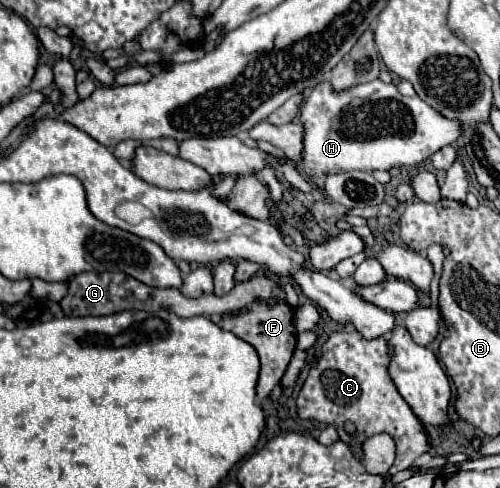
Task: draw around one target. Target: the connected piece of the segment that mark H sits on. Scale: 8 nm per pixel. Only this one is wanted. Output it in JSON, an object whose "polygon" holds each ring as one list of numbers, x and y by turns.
{"polygon":[[380,79,340,95,332,93,330,83,320,83,308,95,304,111,300,109,300,119,306,131,302,171,308,177,332,171,388,171,398,165,416,165,462,135,460,121,440,115,420,97,400,95,394,83,388,85]]}

